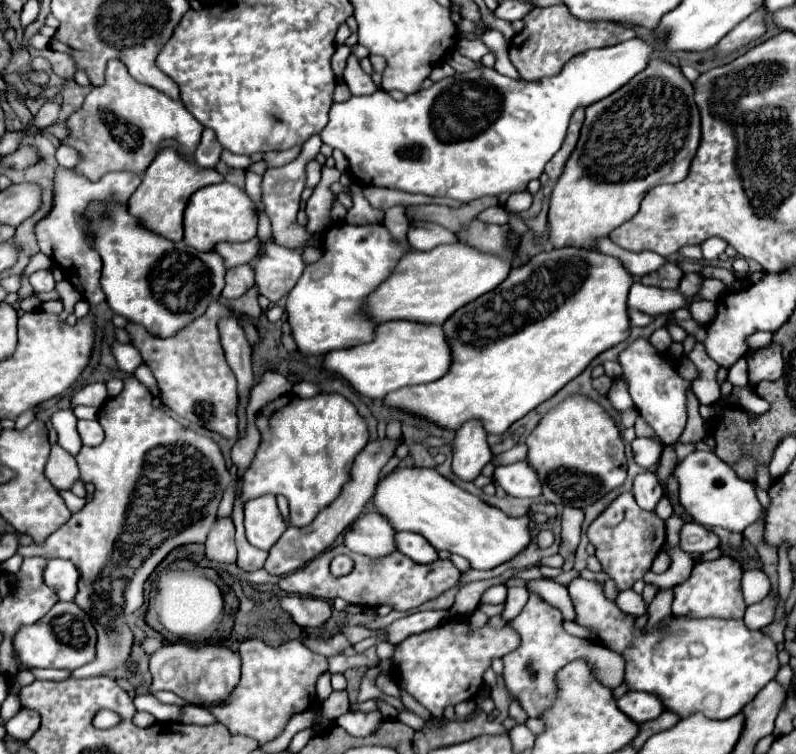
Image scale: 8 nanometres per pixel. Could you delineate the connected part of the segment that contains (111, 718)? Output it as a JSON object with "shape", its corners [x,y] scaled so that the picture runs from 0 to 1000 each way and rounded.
{"shape":[[[137,942],[124,944],[124,947],[119,950],[119,955],[117,955],[117,960],[119,960],[122,966],[139,966],[139,963],[144,963],[147,958],[149,958],[149,950],[144,950],[144,947],[137,944]]]}

